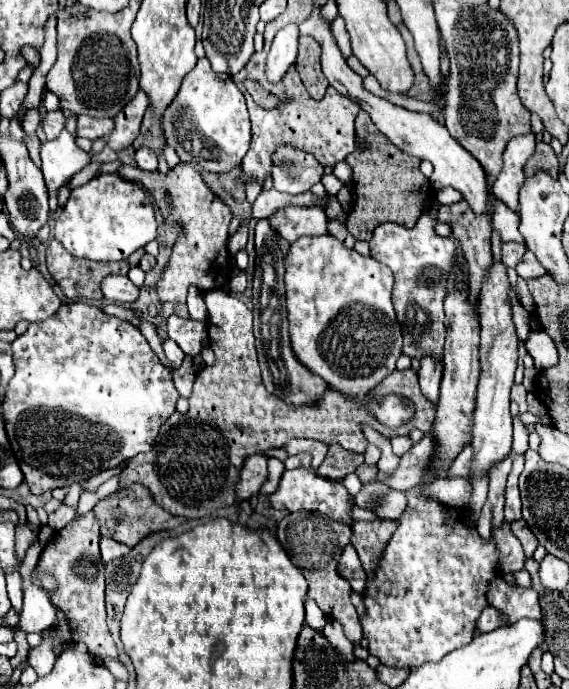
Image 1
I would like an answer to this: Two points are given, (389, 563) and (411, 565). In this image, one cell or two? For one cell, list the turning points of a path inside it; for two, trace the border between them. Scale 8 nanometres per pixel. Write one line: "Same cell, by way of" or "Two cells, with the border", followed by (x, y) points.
Same cell, by way of (400, 563)

